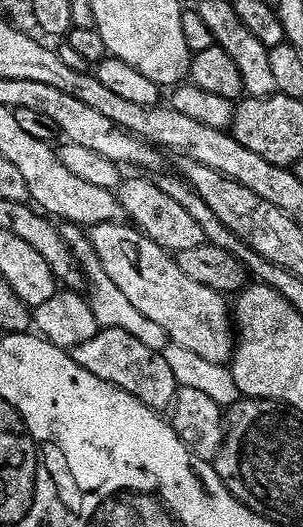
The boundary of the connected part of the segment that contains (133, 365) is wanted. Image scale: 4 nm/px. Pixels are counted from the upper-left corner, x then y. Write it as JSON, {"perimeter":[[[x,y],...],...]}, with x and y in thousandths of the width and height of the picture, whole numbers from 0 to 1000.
{"perimeter":[[[327,620],[320,632],[290,639],[290,647],[264,647],[264,655],[228,660],[224,672],[251,685],[251,693],[264,693],[264,700],[290,700],[304,715],[330,715],[330,723],[356,723],[376,734],[409,738],[525,784],[558,774],[591,738],[535,668],[488,662],[488,655],[449,647],[436,632],[409,632],[409,624]]]}

